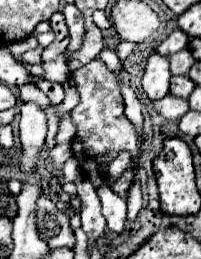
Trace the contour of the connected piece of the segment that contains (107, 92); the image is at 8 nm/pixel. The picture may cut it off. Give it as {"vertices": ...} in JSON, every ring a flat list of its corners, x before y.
{"vertices":[[96,58,90,64,78,68,76,72,72,72,74,80,76,80,76,88,80,92,80,104,72,110,72,120,78,128,76,138,72,140,72,150,74,156,78,158,80,166,82,166,82,174,94,184,108,184,118,196,126,198,128,196,128,188,134,180,134,172,132,168,128,168,116,182,110,182,106,176,106,166,122,152,128,150,132,154,132,158,138,158,138,134,134,130,134,126,130,124,130,120,124,116,124,102,122,102,122,94,120,94,120,86,116,76,106,68,106,64]]}

